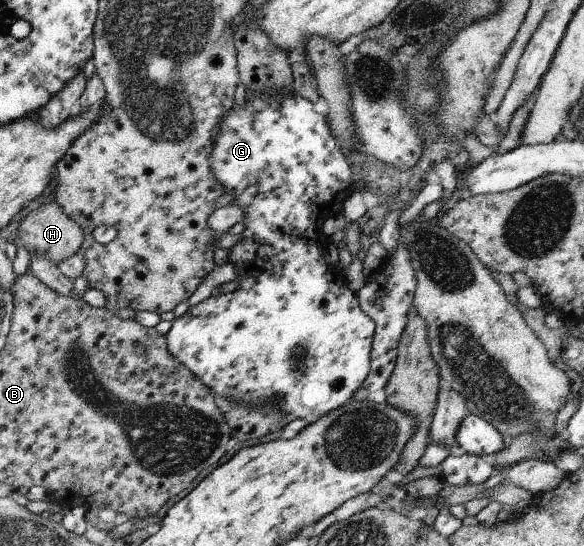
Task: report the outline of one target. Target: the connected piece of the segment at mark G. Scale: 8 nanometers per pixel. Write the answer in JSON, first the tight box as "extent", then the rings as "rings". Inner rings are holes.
{"extent":[164,88,374,422],"rings":[[[292,88],[286,95],[246,95],[244,93],[244,103],[241,108],[232,107],[224,113],[224,117],[218,123],[218,133],[212,141],[212,151],[208,155],[208,165],[212,170],[212,177],[220,183],[222,193],[233,196],[230,205],[236,205],[244,211],[242,219],[243,231],[242,237],[232,247],[227,250],[227,263],[230,263],[234,269],[237,282],[237,288],[234,291],[210,295],[196,305],[188,307],[180,317],[171,320],[171,327],[164,335],[167,339],[168,353],[180,363],[206,389],[208,393],[218,395],[226,401],[236,401],[242,405],[264,405],[268,401],[276,401],[276,407],[280,415],[288,419],[304,419],[307,422],[313,422],[333,409],[338,409],[340,405],[351,402],[350,397],[354,391],[360,389],[360,385],[366,375],[370,361],[368,361],[374,323],[360,309],[355,292],[348,290],[344,279],[340,275],[337,267],[328,267],[322,261],[322,254],[325,252],[325,245],[331,240],[321,231],[321,225],[326,219],[340,215],[342,213],[343,201],[351,194],[354,187],[353,172],[354,170],[346,161],[345,155],[341,148],[338,147],[336,140],[328,129],[325,117],[316,113],[312,107],[312,101],[294,94]]]}

